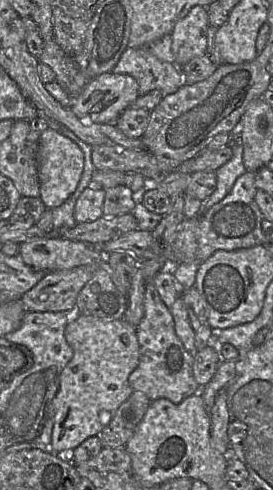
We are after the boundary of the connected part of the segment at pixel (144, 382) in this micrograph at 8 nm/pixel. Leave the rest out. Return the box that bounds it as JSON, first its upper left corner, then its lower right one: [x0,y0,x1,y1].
[128,280,201,404]

